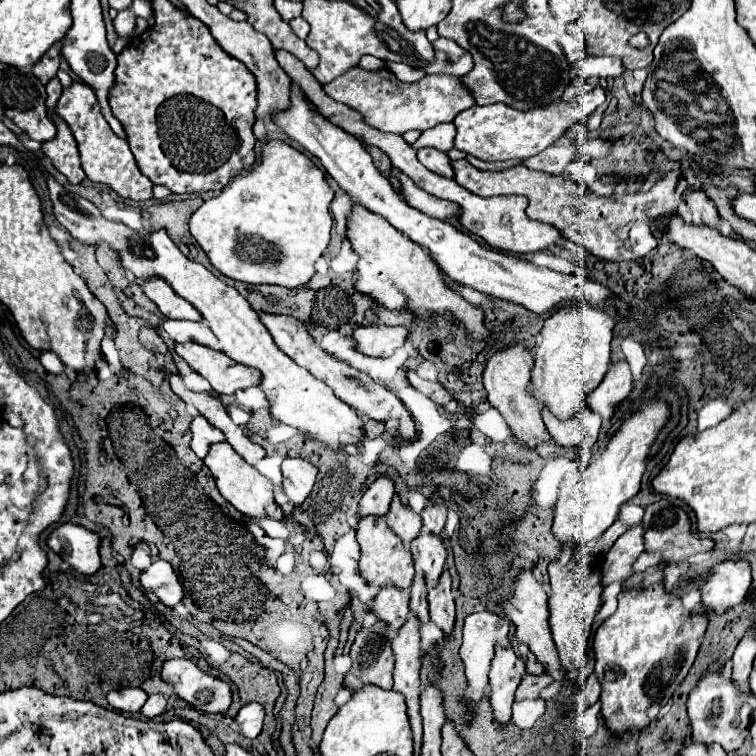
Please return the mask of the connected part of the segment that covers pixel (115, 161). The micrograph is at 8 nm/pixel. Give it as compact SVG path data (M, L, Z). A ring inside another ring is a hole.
M74 82L70 88L66 88L62 92L56 108L54 108L54 116L64 120L68 124L68 128L72 130L72 136L74 136L74 140L78 144L82 170L86 172L86 178L90 182L108 186L112 192L116 192L124 200L132 200L132 202L152 200L150 180L144 174L140 174L126 140L118 138L110 130L108 122L104 120L104 116L100 112L96 96L88 86Z

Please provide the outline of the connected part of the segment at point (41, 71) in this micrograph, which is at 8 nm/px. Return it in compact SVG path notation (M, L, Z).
M52 46L52 48L38 60L38 64L34 64L32 74L34 74L42 84L46 84L48 80L52 80L52 78L56 76L58 66L60 66L60 48L58 48L58 46Z

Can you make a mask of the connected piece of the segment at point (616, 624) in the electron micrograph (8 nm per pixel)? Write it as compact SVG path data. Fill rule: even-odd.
M662 582L648 588L624 590L618 594L618 610L602 622L594 636L594 654L596 654L596 676L602 686L600 706L606 728L612 734L626 736L630 730L644 730L650 722L656 720L660 708L670 700L678 684L686 678L690 666L694 664L696 652L700 648L702 636L706 632L706 616L682 616L684 608L680 598L674 598L664 592Z

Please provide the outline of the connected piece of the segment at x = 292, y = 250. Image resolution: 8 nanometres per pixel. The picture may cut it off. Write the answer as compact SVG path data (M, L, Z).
M266 142L264 158L250 172L234 178L216 198L206 200L190 218L190 234L204 250L208 260L224 276L248 284L276 284L284 288L304 286L312 274L314 264L322 256L330 240L332 216L328 206L334 198L322 170L304 154L284 142Z

